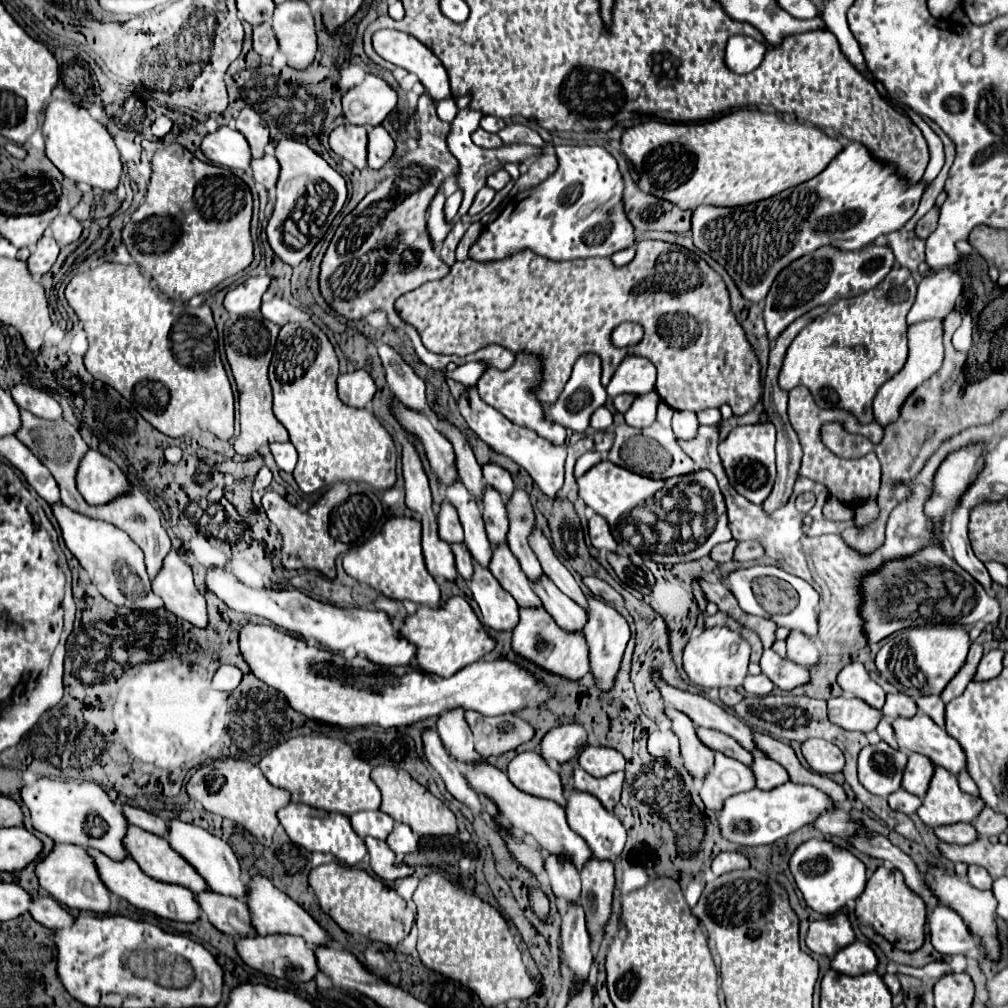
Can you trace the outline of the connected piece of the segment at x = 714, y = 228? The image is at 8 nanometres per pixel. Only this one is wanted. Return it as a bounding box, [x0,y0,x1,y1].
[691,144,925,304]

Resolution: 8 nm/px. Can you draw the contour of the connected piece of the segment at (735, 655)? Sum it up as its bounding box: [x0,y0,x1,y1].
[683,628,749,688]

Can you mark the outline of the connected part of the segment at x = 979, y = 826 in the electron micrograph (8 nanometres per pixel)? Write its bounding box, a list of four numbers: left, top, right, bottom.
[975,806,1007,836]

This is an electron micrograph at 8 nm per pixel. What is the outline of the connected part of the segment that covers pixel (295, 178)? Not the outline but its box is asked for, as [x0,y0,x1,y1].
[265,138,347,266]

